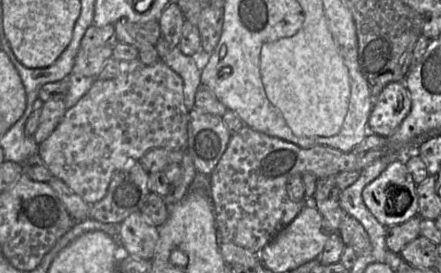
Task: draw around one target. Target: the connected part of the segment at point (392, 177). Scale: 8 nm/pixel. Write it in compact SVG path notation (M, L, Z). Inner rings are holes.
M396 160L365 186L362 198L375 218L389 227L418 215L416 187L405 161Z

